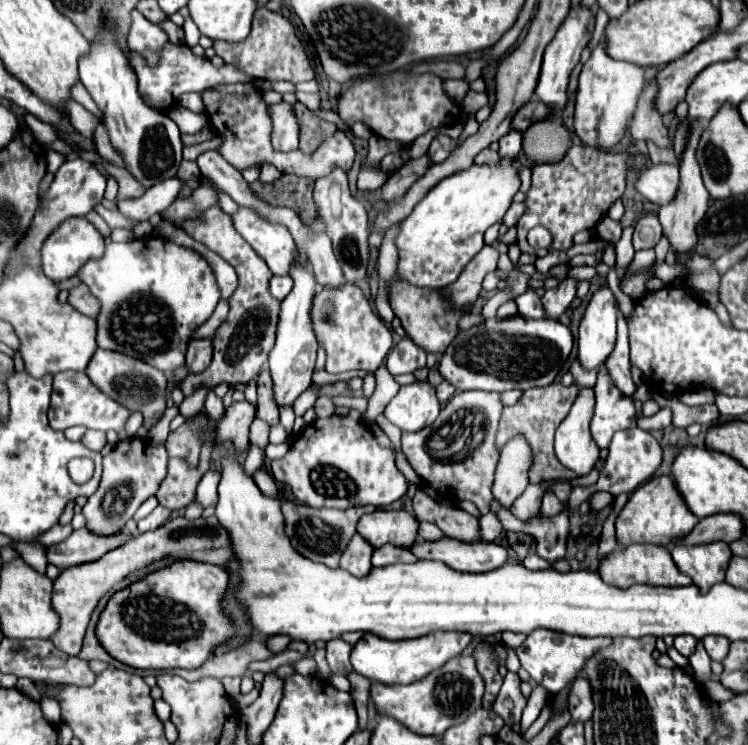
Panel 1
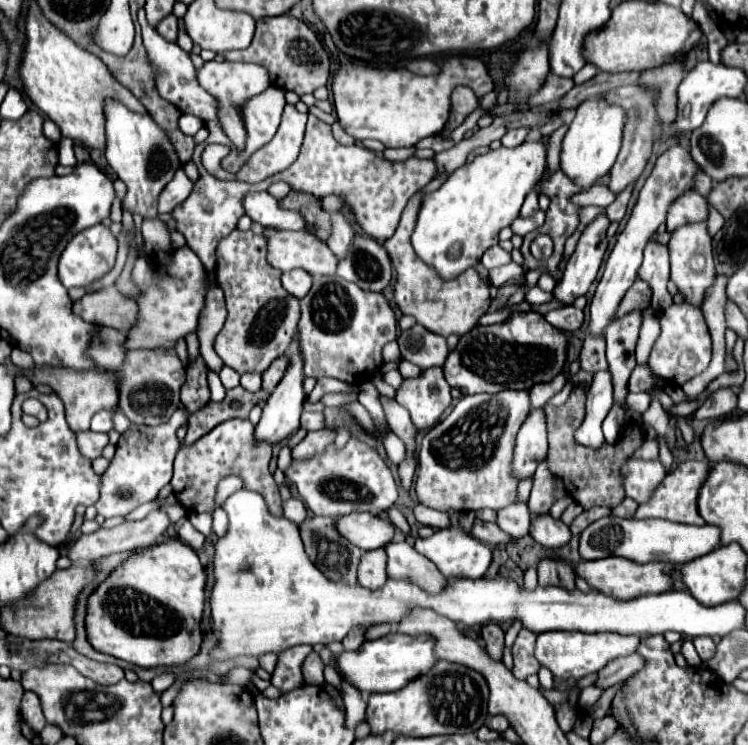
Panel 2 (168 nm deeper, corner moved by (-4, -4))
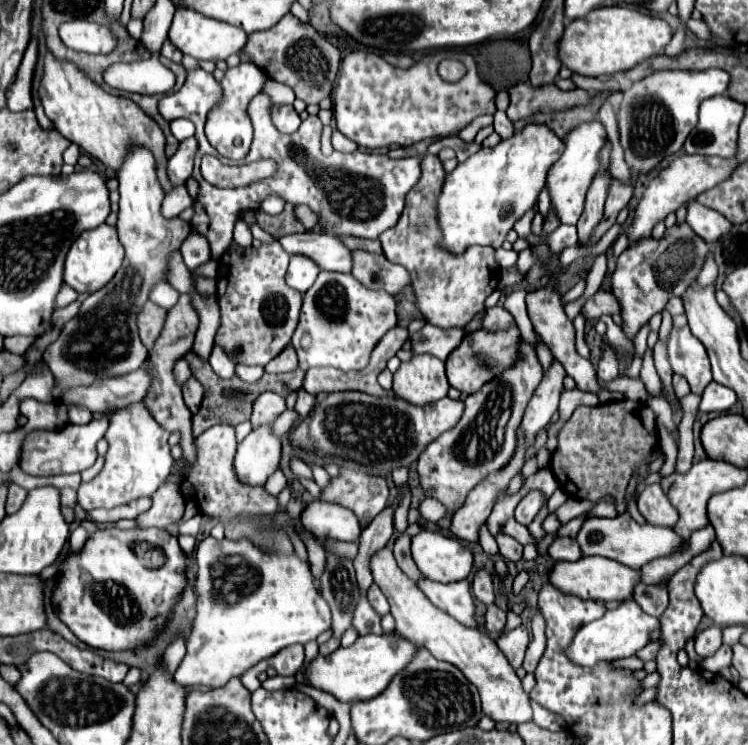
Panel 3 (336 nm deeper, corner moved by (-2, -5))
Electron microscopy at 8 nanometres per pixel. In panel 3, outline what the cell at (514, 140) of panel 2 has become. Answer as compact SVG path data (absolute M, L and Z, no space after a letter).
M496 111L494 113L494 131L502 137L502 139L508 139L514 135L514 125L508 121L506 113L504 111Z

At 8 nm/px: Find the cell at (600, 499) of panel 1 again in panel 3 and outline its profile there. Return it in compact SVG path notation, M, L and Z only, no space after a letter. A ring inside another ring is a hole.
M630 399L612 401L608 405L596 407L576 407L572 417L558 433L558 449L552 455L550 469L560 485L560 489L574 499L600 501L602 497L614 497L614 507L624 513L624 495L630 477L638 463L654 449L658 443L654 413L646 403L636 403ZM638 405L640 405L640 425L638 425ZM624 421L624 425L622 425Z

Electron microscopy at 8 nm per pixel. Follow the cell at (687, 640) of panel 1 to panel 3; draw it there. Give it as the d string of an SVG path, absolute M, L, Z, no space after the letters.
M708 627L700 635L696 635L696 653L700 657L714 655L720 645L722 645L722 629L720 627Z

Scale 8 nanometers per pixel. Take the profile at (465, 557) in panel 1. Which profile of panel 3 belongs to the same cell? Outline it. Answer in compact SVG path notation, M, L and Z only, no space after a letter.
M420 531L412 537L412 557L420 573L432 581L462 581L474 567L472 549L440 531Z

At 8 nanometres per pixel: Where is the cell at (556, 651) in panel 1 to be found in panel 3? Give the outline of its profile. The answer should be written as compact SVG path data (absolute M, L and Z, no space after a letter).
M628 599L620 603L620 607L616 607L614 611L606 611L604 617L582 625L574 635L572 643L564 649L564 653L574 665L580 665L580 667L594 667L600 661L616 661L624 657L632 657L638 649L642 649L648 643L648 635L656 627L658 627L658 619L652 615L646 615L636 605L634 599Z

